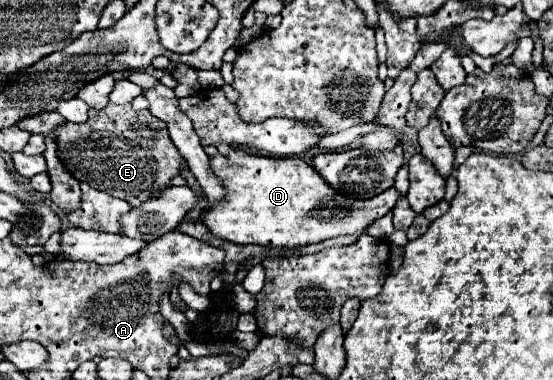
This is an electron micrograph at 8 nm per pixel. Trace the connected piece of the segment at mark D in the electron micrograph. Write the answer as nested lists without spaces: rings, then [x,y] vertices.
[[[242,149],[230,151],[228,157],[214,155],[210,157],[210,165],[214,165],[214,173],[222,177],[222,183],[226,185],[226,201],[222,205],[214,205],[204,215],[204,225],[220,239],[232,241],[232,243],[256,243],[264,247],[284,247],[284,249],[296,249],[304,245],[322,243],[326,239],[334,239],[340,235],[362,235],[370,223],[384,217],[388,211],[392,211],[396,199],[400,193],[390,187],[384,193],[372,197],[372,199],[350,199],[348,195],[342,195],[334,191],[326,181],[322,181],[322,175],[302,161],[300,157],[260,157],[246,153]]]

